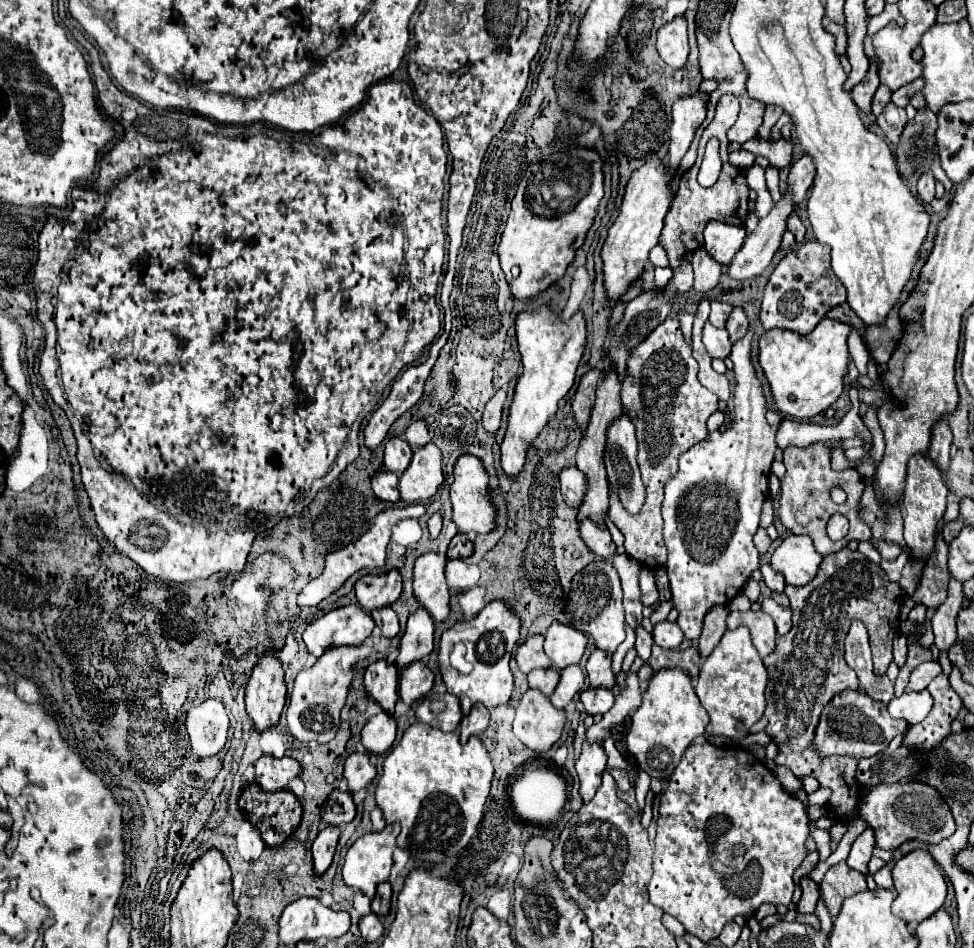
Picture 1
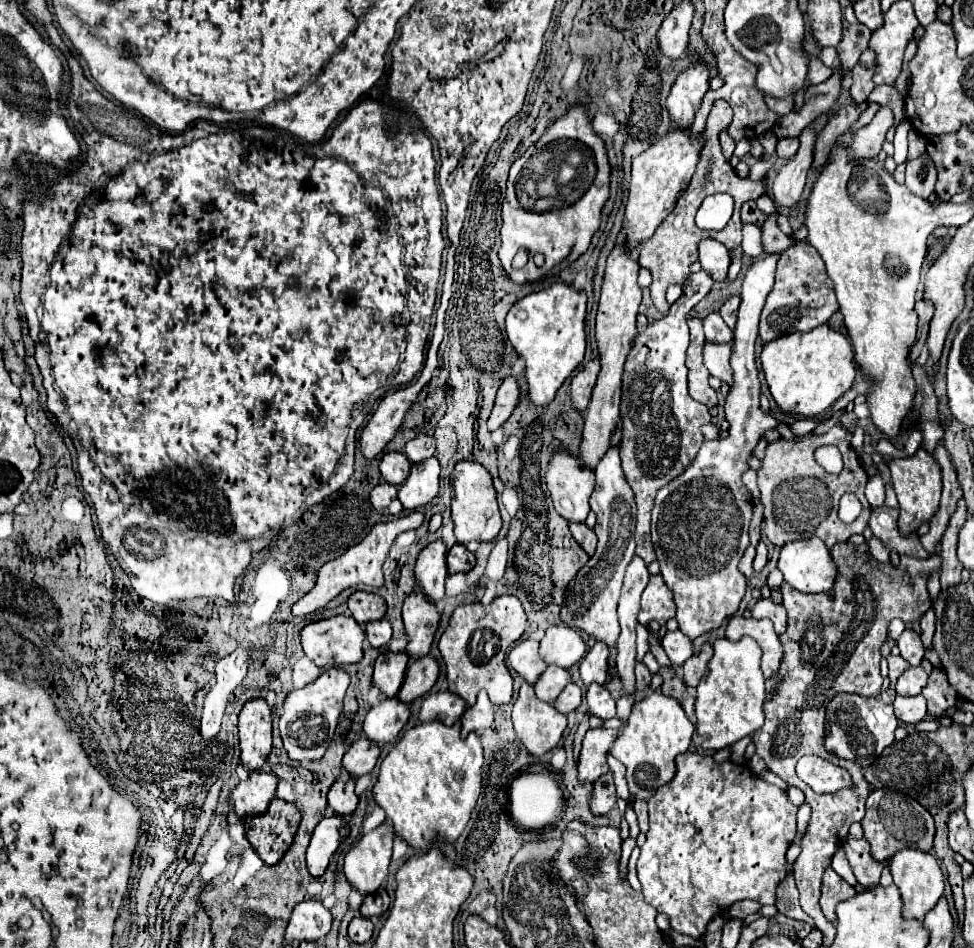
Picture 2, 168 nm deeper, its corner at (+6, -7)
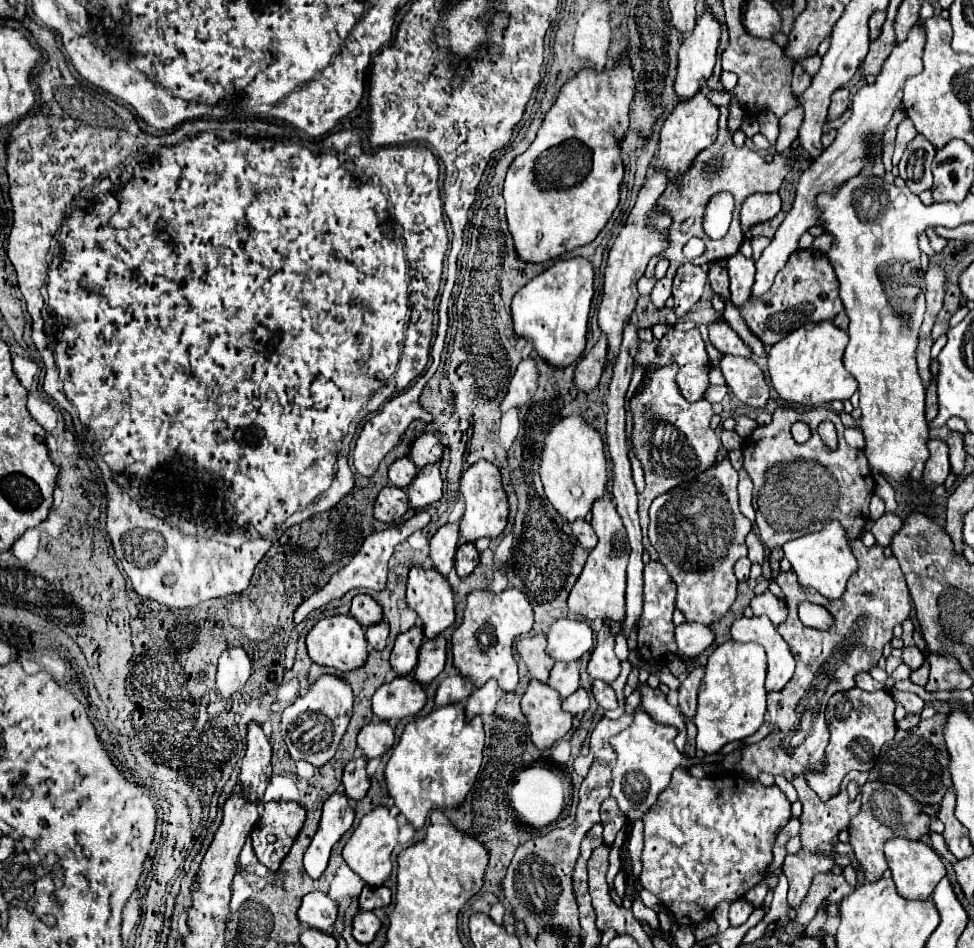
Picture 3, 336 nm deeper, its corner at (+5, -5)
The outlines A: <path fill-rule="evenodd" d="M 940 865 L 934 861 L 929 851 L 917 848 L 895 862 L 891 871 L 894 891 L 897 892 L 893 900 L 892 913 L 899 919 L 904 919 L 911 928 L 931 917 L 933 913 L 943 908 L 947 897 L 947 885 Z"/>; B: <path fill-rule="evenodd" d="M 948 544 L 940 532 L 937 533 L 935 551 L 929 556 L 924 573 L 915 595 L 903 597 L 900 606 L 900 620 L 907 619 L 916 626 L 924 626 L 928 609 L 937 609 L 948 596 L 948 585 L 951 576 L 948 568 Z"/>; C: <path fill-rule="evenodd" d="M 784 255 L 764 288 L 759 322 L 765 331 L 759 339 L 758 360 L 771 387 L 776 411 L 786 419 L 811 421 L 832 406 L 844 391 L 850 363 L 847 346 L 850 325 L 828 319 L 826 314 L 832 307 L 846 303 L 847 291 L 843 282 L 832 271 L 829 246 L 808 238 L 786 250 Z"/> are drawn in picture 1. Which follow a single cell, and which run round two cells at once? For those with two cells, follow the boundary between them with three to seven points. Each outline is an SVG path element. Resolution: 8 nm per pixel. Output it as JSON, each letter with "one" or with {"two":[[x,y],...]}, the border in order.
{"A":"one","B":{"two":[[926,608],[921,603],[916,603],[908,611],[907,618]]},"C":{"two":[[826,316],[804,334],[780,327],[769,328],[765,331]]}}

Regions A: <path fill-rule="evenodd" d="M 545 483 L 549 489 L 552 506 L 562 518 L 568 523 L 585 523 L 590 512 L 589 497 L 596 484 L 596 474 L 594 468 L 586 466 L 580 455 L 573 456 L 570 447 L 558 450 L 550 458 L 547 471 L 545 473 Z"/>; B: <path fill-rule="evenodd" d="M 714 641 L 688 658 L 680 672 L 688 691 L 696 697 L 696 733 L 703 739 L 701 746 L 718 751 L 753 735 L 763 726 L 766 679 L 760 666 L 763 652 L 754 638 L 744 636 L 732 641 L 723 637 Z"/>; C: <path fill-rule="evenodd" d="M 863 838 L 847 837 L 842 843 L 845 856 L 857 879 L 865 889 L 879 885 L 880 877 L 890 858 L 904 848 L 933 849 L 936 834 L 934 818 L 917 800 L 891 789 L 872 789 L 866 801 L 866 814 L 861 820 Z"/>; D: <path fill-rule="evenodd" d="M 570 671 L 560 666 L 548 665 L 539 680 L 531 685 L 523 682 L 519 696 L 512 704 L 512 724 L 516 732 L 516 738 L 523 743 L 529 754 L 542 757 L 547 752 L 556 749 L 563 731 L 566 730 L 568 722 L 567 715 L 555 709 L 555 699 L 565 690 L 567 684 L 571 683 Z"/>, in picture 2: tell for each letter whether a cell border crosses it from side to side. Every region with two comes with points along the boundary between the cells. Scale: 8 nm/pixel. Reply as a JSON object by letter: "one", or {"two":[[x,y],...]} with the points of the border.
{"A":"one","B":{"two":[[712,645],[712,654],[706,665],[706,671],[694,692]]},"C":{"two":[[864,836],[868,843],[869,853],[880,862],[888,861]]},"D":{"two":[[534,685],[534,692],[541,700],[553,703]]}}

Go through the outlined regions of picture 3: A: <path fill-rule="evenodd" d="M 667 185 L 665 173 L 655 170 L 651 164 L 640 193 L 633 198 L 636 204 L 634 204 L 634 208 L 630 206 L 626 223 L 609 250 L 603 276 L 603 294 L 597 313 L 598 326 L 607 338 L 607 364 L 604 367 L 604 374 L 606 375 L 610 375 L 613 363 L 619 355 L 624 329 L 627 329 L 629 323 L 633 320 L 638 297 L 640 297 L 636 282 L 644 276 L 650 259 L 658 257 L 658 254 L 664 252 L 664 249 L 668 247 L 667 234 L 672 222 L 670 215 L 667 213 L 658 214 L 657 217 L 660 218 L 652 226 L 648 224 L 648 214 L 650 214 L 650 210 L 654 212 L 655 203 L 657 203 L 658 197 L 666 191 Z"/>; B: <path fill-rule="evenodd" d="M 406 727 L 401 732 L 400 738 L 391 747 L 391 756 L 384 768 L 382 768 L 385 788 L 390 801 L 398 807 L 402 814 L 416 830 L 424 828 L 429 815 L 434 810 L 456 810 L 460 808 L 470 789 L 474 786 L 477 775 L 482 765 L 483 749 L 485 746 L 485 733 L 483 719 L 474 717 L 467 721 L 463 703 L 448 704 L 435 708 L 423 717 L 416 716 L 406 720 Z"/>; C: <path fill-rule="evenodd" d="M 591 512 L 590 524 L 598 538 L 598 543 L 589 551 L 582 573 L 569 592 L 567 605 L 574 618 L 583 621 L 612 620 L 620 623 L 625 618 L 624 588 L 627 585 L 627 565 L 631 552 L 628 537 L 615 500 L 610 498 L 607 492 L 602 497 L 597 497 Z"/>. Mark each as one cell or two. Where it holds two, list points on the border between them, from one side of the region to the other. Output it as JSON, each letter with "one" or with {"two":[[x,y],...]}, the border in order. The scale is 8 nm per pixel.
{"A":"one","B":"one","C":"one"}

